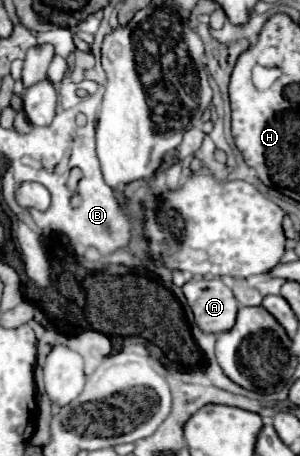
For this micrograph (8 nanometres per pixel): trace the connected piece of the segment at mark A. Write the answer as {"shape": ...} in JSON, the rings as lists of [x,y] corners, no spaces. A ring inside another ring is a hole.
{"shape":[[[192,279],[182,287],[196,325],[204,333],[226,333],[234,327],[238,301],[220,279]]]}

